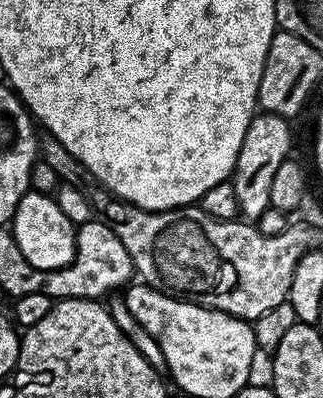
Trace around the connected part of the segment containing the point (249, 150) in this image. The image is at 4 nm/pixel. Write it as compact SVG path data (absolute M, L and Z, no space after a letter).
M256 114L245 133L245 141L241 141L241 153L237 153L233 182L239 202L239 214L244 220L258 221L261 213L271 207L269 188L273 185L273 177L292 154L291 127L287 123L290 122L281 115Z

